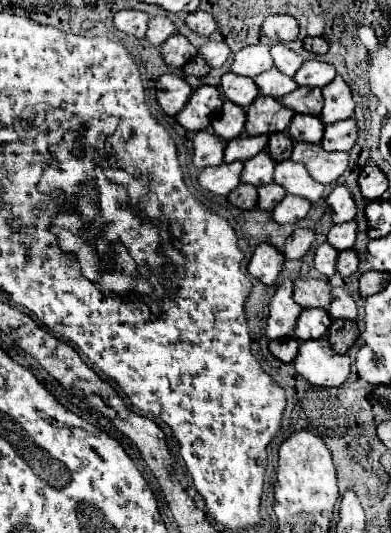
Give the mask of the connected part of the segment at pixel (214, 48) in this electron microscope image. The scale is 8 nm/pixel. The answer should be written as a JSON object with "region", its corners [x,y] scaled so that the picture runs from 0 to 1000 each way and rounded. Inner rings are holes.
{"region":[[[532,77],[527,84],[517,84],[506,92],[506,103],[537,122],[537,126],[563,126],[583,103],[588,103],[588,88],[578,81],[563,77]]]}

